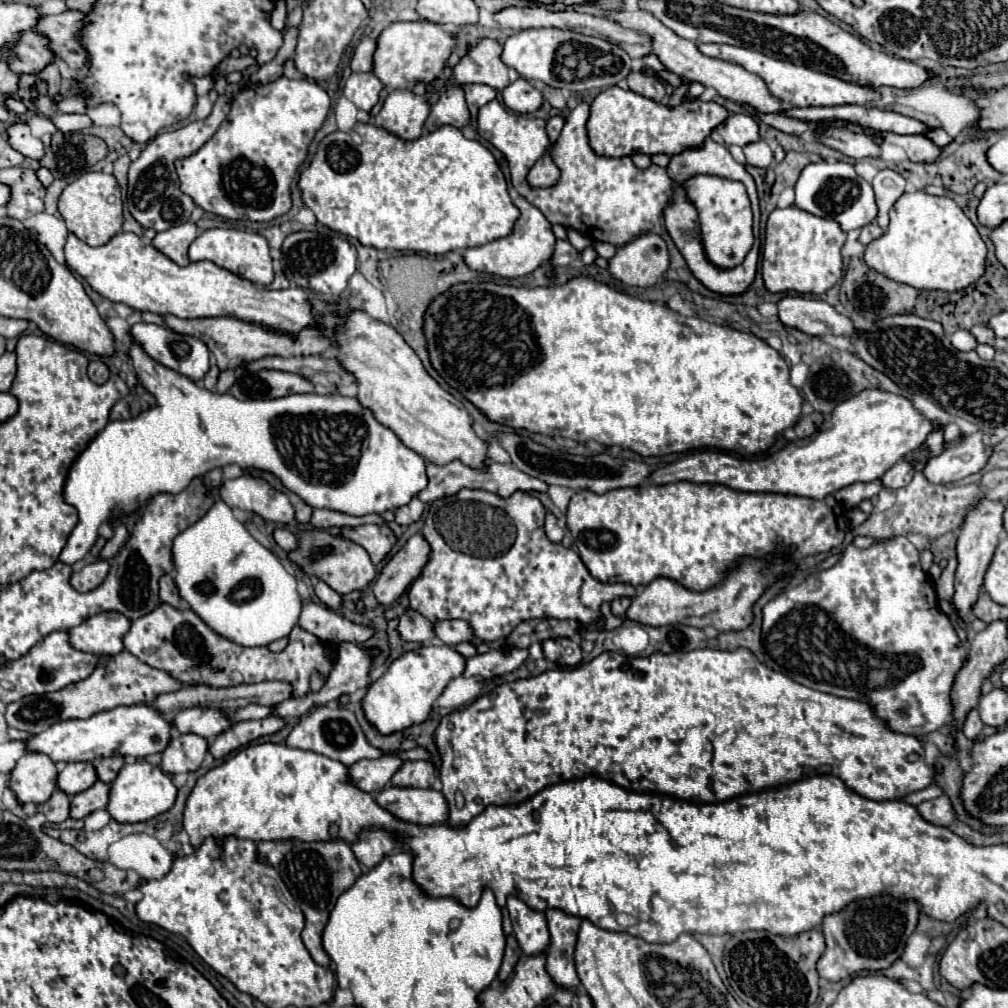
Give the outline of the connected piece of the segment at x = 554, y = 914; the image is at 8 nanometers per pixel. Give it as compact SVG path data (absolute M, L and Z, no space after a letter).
M550 908L544 914L550 928L550 944L546 950L548 954L546 970L558 986L576 990L580 986L580 980L574 968L574 948L576 948L580 918L556 908Z

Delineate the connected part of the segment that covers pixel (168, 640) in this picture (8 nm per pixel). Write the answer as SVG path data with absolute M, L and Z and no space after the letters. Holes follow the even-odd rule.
M160 602L150 614L132 620L132 626L124 636L124 648L138 660L146 662L152 668L168 672L182 684L228 688L264 680L280 680L292 686L292 698L308 694L312 672L320 672L324 678L328 678L334 666L332 658L328 658L332 654L332 648L328 648L326 642L300 626L292 628L288 646L282 652L270 652L264 646L246 648L210 630L190 608L174 608L166 602ZM200 656L206 656L210 660L202 662Z

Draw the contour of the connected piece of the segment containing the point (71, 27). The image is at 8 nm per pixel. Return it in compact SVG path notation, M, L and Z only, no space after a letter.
M66 10L62 14L38 16L38 26L34 28L48 40L48 50L54 58L66 62L72 70L84 70L88 64L88 54L78 42L78 32L84 24L82 20L82 12Z

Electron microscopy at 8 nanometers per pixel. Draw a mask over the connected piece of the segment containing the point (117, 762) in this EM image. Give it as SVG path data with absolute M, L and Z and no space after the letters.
M110 756L110 758L98 760L94 768L96 768L98 780L110 784L110 782L116 778L116 774L118 774L118 770L120 770L122 766L124 766L124 758L122 758L122 756Z

